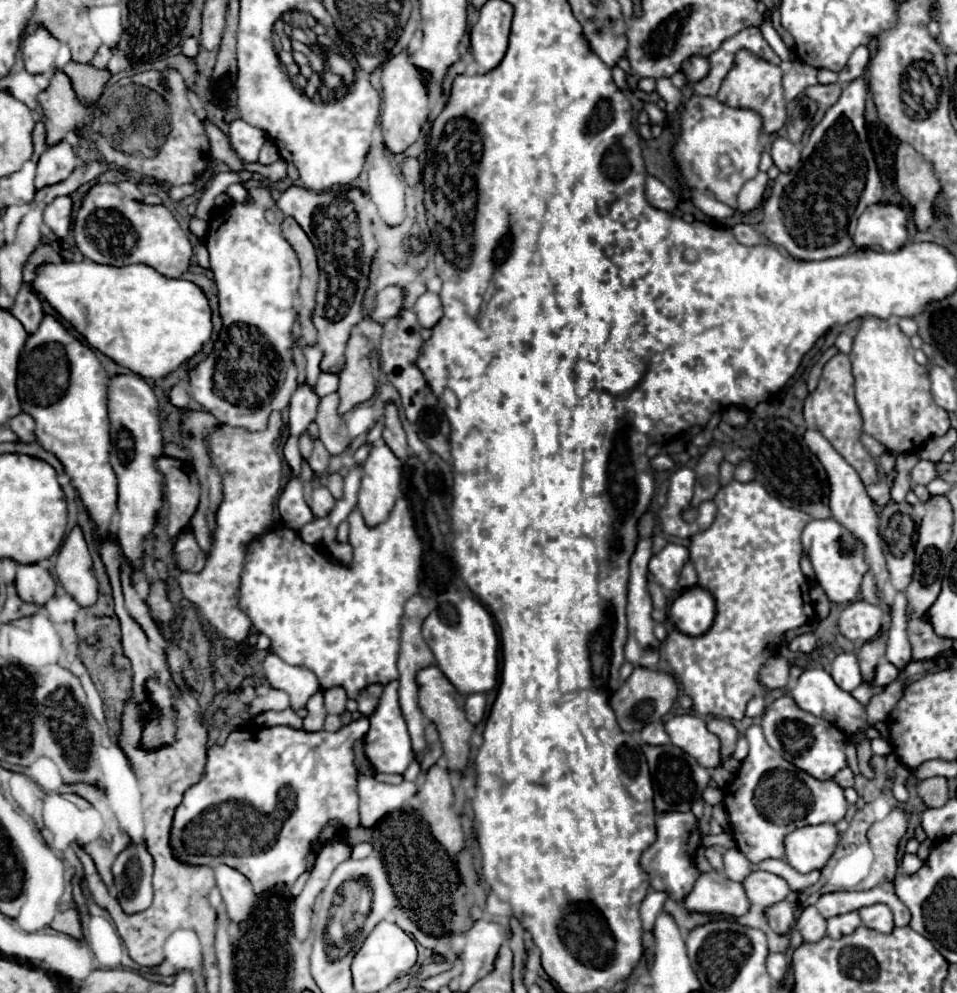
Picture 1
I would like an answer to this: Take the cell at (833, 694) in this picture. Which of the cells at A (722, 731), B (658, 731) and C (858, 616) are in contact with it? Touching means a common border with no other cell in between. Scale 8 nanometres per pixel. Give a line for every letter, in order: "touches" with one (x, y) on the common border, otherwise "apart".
A: apart
B: apart
C: apart

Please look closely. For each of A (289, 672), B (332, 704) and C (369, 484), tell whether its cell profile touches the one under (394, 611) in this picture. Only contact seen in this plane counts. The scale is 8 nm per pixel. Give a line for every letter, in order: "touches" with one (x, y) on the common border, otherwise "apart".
A: touches (298, 666)
B: touches (338, 686)
C: touches (382, 521)

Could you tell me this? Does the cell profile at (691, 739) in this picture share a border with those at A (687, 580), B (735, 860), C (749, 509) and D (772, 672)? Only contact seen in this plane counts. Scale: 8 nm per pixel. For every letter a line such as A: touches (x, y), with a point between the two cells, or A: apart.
A: apart
B: apart
C: touches (697, 714)
D: apart

